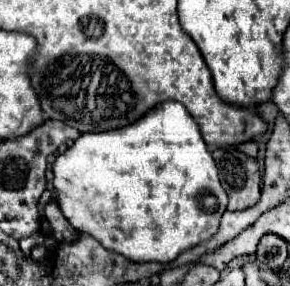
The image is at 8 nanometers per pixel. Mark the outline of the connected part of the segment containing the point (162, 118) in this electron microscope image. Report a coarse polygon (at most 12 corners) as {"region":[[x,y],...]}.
{"region":[[185,105],[85,133],[59,209],[135,263],[209,241],[227,209]]}

